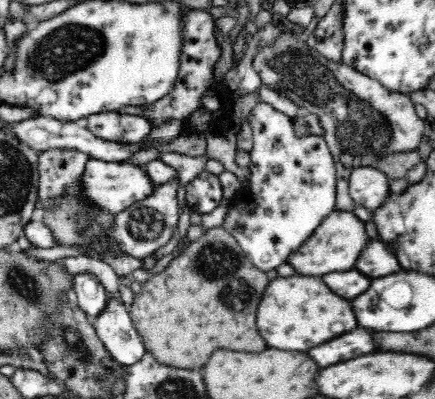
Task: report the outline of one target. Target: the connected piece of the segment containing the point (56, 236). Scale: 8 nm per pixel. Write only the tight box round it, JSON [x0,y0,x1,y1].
[37,148,125,258]

